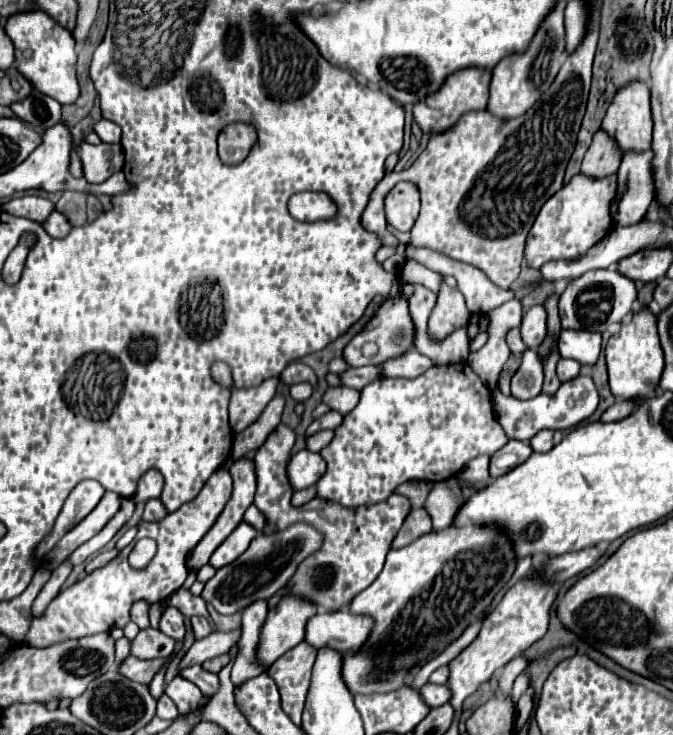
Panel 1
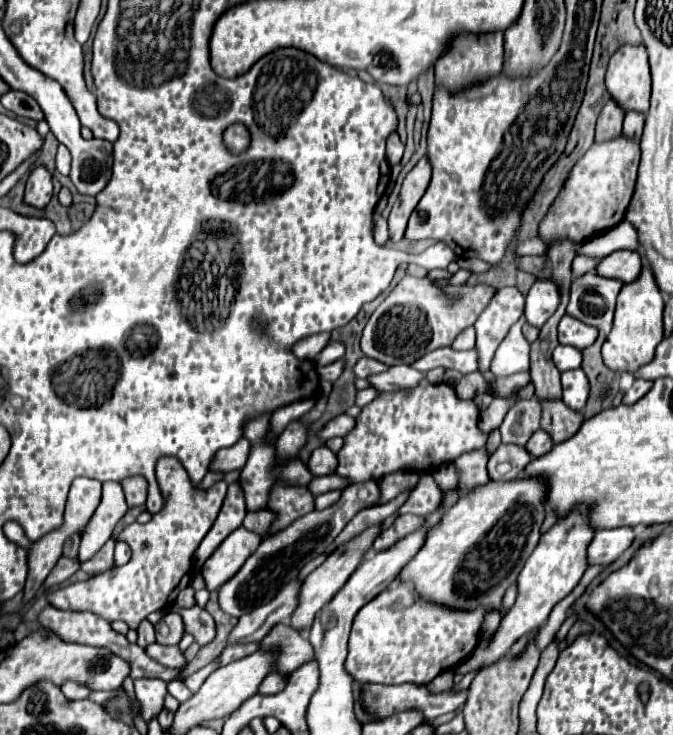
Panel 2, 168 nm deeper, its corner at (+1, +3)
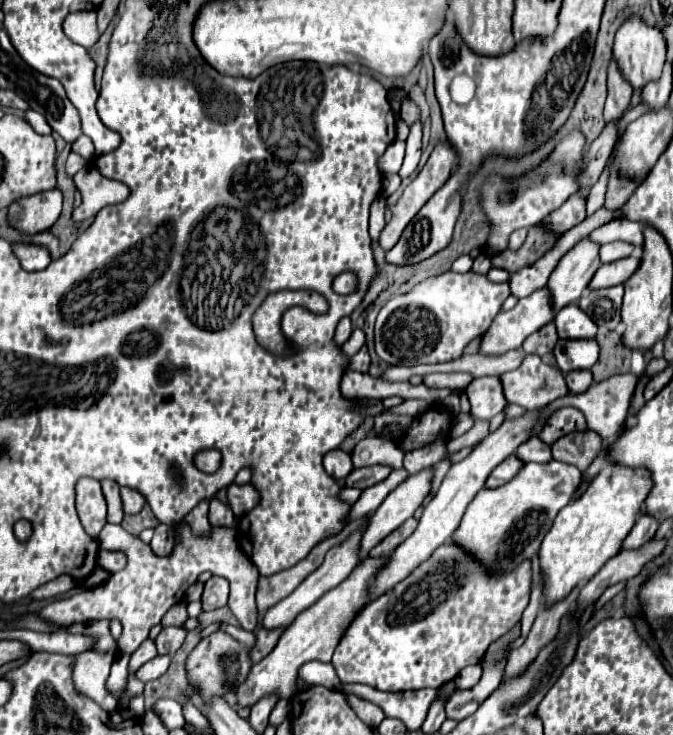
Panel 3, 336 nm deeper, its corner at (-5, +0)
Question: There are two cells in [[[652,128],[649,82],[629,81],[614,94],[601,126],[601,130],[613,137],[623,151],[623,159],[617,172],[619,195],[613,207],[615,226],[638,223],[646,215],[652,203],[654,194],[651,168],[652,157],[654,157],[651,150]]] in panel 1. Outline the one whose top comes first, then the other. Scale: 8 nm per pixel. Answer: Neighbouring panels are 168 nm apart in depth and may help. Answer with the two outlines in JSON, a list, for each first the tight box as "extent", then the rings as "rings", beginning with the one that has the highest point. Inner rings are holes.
[{"extent":[601,81,652,154],"rings":[[[629,81],[614,94],[614,98],[610,102],[608,110],[606,110],[601,130],[606,131],[607,135],[613,137],[618,142],[623,154],[627,154],[627,151],[630,150],[633,150],[633,152],[651,150],[652,128],[649,82]]]},{"extent":[613,150,653,226],"rings":[[[652,150],[627,151],[617,172],[618,197],[613,207],[615,226],[636,224],[646,215],[653,200]]]}]

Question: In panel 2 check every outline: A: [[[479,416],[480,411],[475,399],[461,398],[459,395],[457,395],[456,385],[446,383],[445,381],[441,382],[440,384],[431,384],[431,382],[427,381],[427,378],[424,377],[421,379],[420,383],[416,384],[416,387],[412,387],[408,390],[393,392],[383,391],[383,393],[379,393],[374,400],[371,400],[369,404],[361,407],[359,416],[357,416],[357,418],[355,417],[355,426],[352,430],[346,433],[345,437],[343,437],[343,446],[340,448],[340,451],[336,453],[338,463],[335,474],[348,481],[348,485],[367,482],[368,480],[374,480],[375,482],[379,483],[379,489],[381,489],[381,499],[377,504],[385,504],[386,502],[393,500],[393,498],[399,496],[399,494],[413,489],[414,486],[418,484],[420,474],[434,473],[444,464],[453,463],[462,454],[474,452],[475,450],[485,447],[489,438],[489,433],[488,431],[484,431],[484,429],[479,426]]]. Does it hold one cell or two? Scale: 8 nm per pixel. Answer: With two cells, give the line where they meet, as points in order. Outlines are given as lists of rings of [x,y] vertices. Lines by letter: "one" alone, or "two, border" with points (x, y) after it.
A: two, border (419, 474), (415, 471), (402, 470), (387, 474), (377, 482)

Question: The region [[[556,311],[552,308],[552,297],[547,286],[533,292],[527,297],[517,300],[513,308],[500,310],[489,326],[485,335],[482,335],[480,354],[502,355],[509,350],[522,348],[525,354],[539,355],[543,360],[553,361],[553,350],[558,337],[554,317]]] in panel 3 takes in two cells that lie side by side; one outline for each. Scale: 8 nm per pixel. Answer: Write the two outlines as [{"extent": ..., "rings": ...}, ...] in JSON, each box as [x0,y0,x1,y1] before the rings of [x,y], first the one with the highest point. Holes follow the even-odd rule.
[{"extent":[479,286,556,355],"rings":[[[545,286],[527,297],[517,300],[517,304],[513,308],[507,311],[499,311],[486,334],[482,335],[479,353],[484,355],[502,355],[509,350],[522,348],[525,339],[535,333],[535,331],[539,331],[541,327],[549,324],[549,322],[554,322],[555,315],[556,311],[552,308],[551,294],[548,292],[547,286]]]},{"extent":[522,322,559,362],"rings":[[[549,322],[525,339],[522,350],[525,354],[539,355],[543,360],[551,362],[553,350],[559,339],[554,322]]]}]

